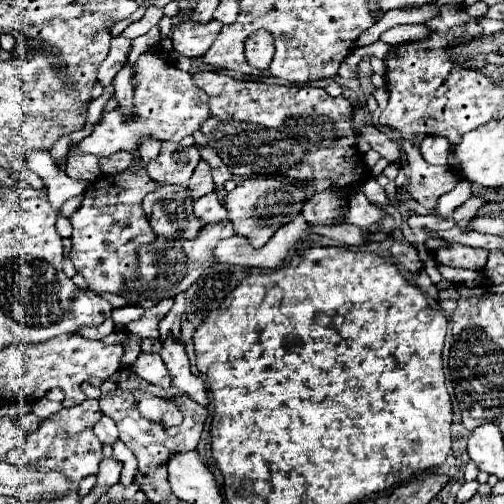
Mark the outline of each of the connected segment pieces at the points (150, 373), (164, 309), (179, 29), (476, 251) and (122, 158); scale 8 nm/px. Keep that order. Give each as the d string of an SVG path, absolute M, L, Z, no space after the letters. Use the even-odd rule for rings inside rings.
M141 352L139 358L131 364L131 370L139 378L143 378L151 384L159 384L159 386L169 386L171 384L171 376L169 376L169 372L167 372L167 368L165 368L159 354Z
M161 300L161 304L155 304L153 308L147 308L145 314L135 320L135 322L129 322L125 328L127 332L131 334L137 334L141 338L159 338L159 330L157 330L157 324L159 320L171 310L173 306L173 300Z
M181 20L173 32L173 48L189 58L203 56L211 48L221 28L223 24L219 20L211 20L203 26L195 24L193 20Z
M451 244L447 248L439 248L435 252L435 260L445 266L481 270L485 266L487 252L483 248L469 248L469 246L461 246L461 244Z
M117 152L111 158L101 158L99 168L103 174L117 174L117 172L129 168L131 162L133 162L133 156L129 152Z

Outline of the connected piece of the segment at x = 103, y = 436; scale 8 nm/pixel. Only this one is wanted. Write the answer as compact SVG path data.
M103 416L95 426L93 426L93 434L101 440L101 444L113 444L117 438L119 438L119 432L117 432L117 426L111 418Z

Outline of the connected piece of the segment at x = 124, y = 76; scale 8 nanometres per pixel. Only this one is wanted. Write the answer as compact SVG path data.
M129 60L125 62L125 66L119 70L119 74L113 78L113 98L119 102L119 106L123 108L123 112L127 116L133 116L133 86L131 86L131 80L133 80L133 68L129 64Z

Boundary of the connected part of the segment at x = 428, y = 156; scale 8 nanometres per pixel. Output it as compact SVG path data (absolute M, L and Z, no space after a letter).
M425 136L419 148L421 148L421 154L423 154L425 162L429 162L429 164L445 166L449 162L451 144L443 136Z

